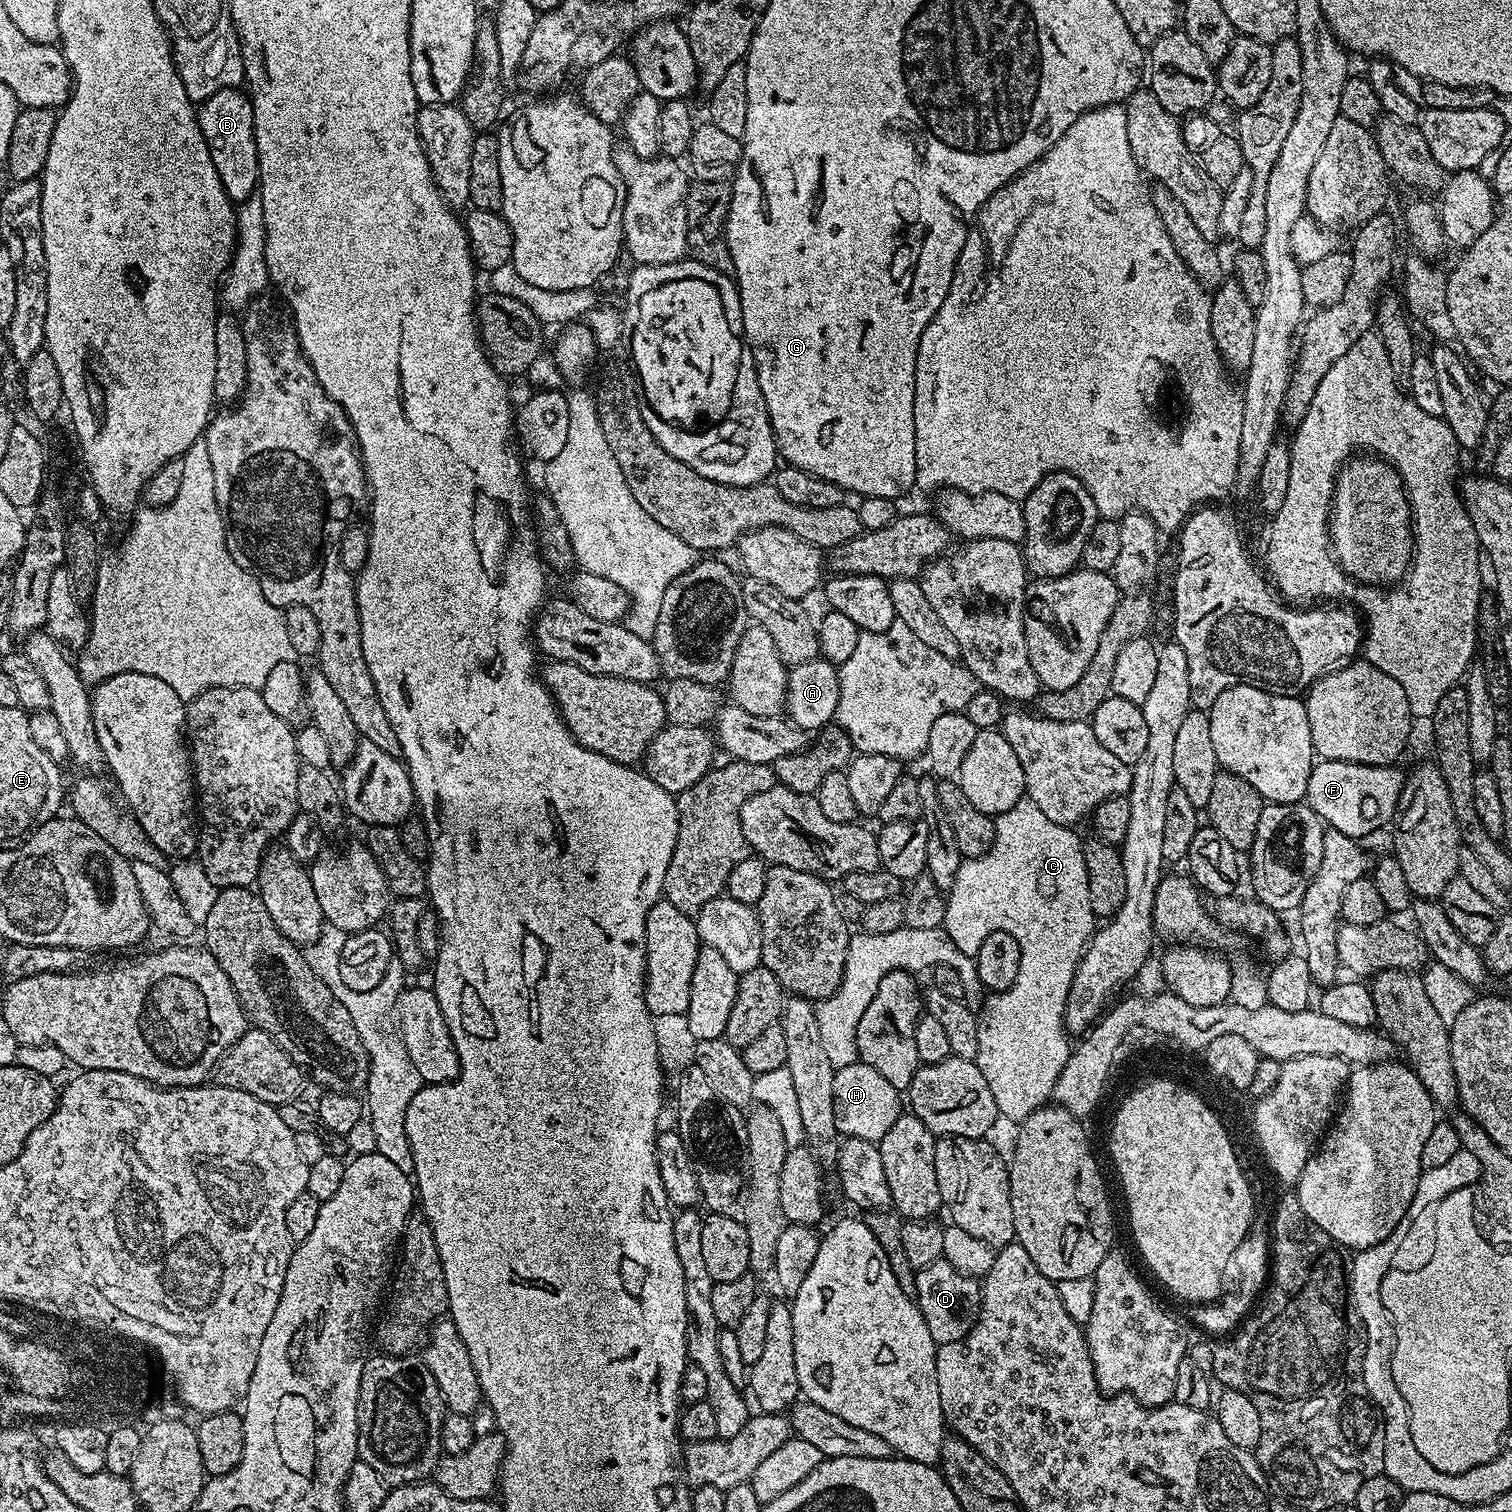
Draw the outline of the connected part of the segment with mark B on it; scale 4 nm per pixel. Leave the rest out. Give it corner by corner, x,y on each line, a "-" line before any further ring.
240,88
218,90
218,94
199,105
196,121
200,124
202,138
206,138
206,146
210,146
214,170
218,170
218,178
222,178
222,186
228,197
233,202
253,199
260,182
260,159
256,153
251,95

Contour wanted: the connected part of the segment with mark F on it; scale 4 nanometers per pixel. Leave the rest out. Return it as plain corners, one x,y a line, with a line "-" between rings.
1317,761
1307,782
1305,803
1331,828
1355,840
1367,838
1370,833
1383,829
1395,817
1399,809
1401,790
1404,788
1405,773
1397,767
1338,762

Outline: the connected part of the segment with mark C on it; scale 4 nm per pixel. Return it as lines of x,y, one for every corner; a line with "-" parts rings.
1027,798
1021,799
1016,805
1011,806
1010,810
1006,810
1000,816
995,817
996,833
994,834
994,842
990,846
990,850
981,856
970,856
960,861
960,869
958,870
958,878
954,878
954,886
947,889
944,905
946,906
946,914
944,915
944,928
946,934
950,936
950,941
954,942
963,954
975,957
978,950
982,946
982,942
986,942
986,938
990,938
990,934
995,932
1005,932
1010,934
1018,942
1018,950
1020,951
1020,965
1018,966
1018,978
1014,978
1014,982
1005,992
997,992
987,997
986,1003
978,1013
978,1050
976,1051
976,1064
982,1070
982,1078
986,1078
986,1086
990,1086
990,1094
994,1094
994,1102
996,1103
996,1111
1001,1117
1004,1116
1013,1122
1019,1122
1026,1119
1034,1110
1045,1107
1049,1103
1054,1086
1058,1082
1058,1076
1062,1074
1062,1070
1068,1061
1068,1053
1070,1051
1069,1037
1066,1035
1064,1027
1064,1007
1066,1006
1066,998
1068,991
1072,985
1072,979
1076,973
1076,967
1080,964
1080,958
1084,954
1085,947
1090,937
1095,933
1098,927
1098,917
1090,910
1090,882
1088,881
1088,871
1086,870
1086,858
1084,857
1084,844
1080,836
1067,824
1055,824
1050,822
1050,818
1046,818
1046,814
1042,814
1042,810
1038,810
1038,806
1032,800

